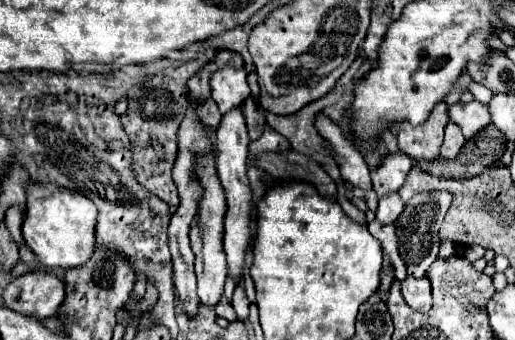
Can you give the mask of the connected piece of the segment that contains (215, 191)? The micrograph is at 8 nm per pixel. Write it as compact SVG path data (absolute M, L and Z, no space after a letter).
M198 158L196 162L196 174L204 186L204 196L202 196L202 204L196 216L196 222L192 224L190 230L190 244L196 256L196 276L198 276L198 296L202 306L206 308L214 308L220 298L224 296L224 282L228 278L228 266L226 266L226 254L224 254L224 246L222 246L222 218L226 214L226 198L222 194L222 184L218 182L218 174L216 174L216 162L214 158Z

